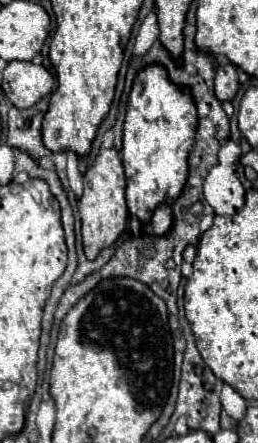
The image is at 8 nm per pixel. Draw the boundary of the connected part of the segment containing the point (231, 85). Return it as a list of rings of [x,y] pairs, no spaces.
[[[225,64],[217,70],[215,76],[215,96],[221,102],[231,102],[233,96],[237,94],[237,68],[233,64]]]

